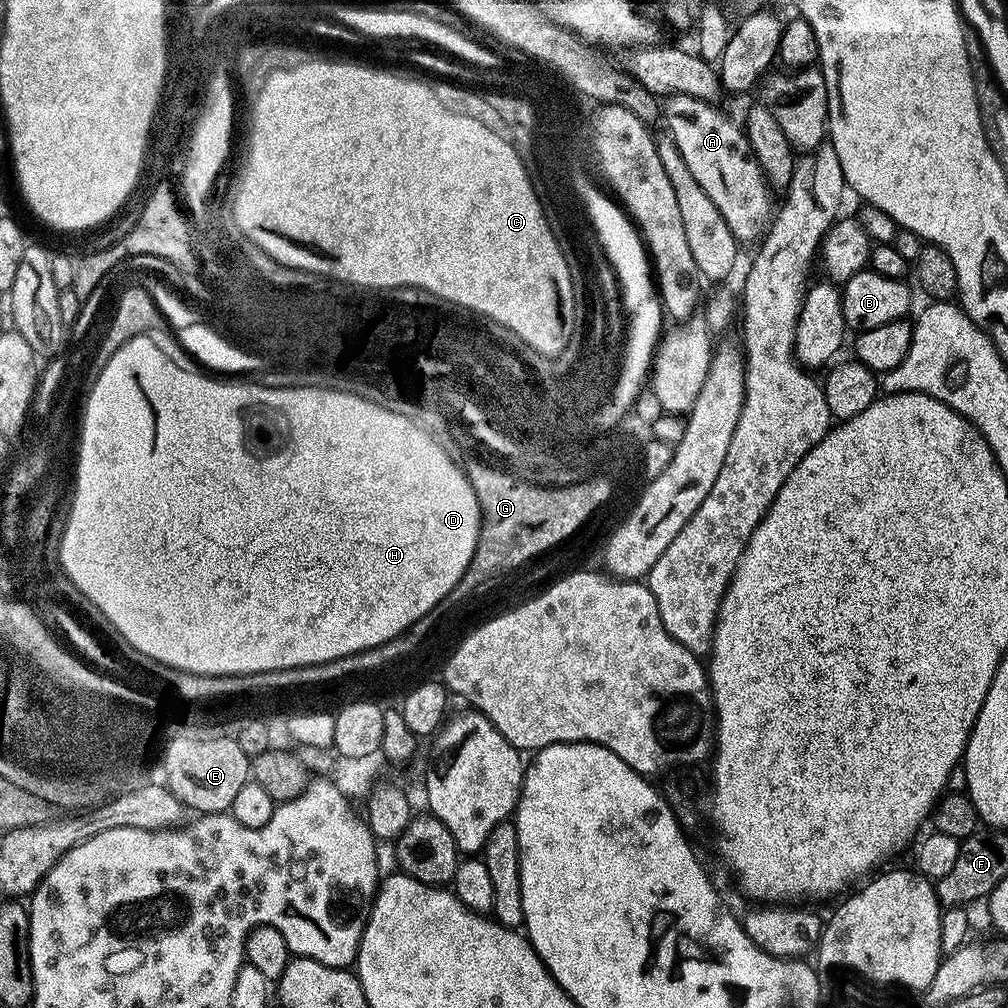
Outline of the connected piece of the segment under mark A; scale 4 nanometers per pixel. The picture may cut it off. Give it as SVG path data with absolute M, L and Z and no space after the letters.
M669 96L662 104L662 120L668 123L666 132L673 136L674 145L694 174L694 179L698 181L698 186L706 190L706 195L710 197L710 202L718 206L718 214L726 218L726 226L734 234L737 242L744 240L759 241L763 237L770 221L774 216L774 204L772 208L773 189L764 178L764 171L761 170L758 161L752 155L752 148L748 144L745 136L745 129L735 124L724 112L716 109L715 103L699 100L693 96Z

